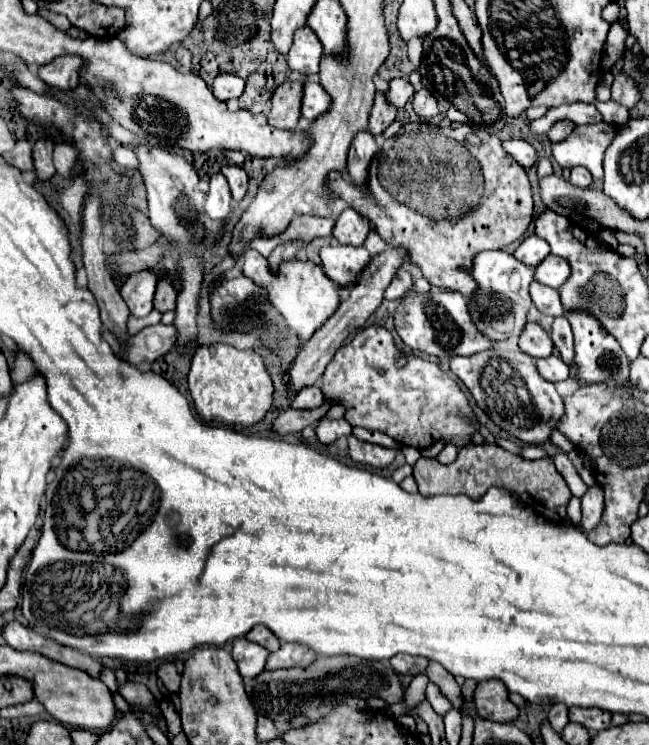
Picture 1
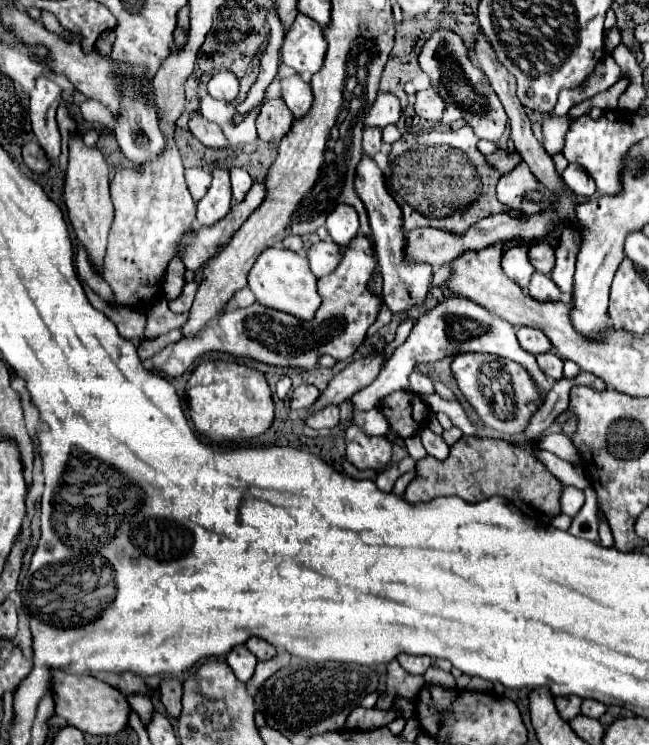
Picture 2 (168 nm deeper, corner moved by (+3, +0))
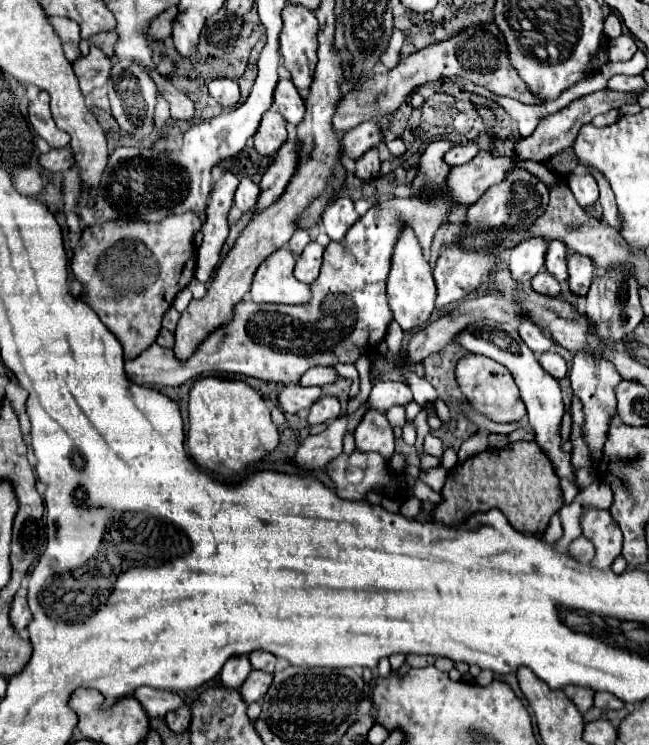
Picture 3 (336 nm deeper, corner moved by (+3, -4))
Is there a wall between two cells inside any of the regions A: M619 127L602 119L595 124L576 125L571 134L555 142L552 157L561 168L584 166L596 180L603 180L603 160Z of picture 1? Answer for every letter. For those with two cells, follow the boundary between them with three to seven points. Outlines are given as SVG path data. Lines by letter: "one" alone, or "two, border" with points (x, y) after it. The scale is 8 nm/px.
A: one

